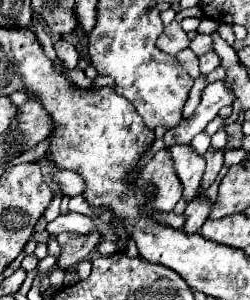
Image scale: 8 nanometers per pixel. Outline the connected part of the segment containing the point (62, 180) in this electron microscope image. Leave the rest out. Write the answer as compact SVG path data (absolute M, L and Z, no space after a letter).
M60 170L54 174L54 182L60 186L64 196L78 196L84 192L84 182L80 180L80 176L76 176L76 172Z

